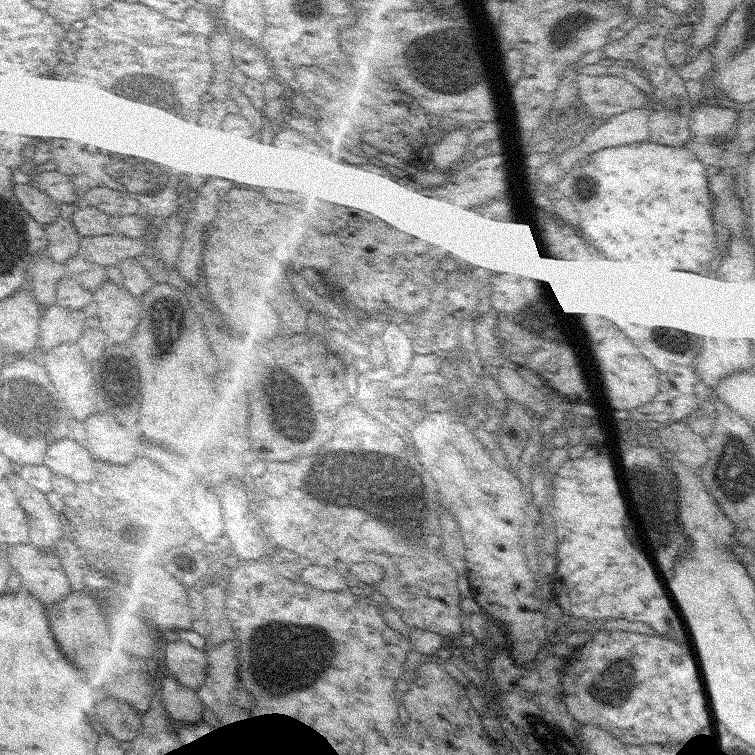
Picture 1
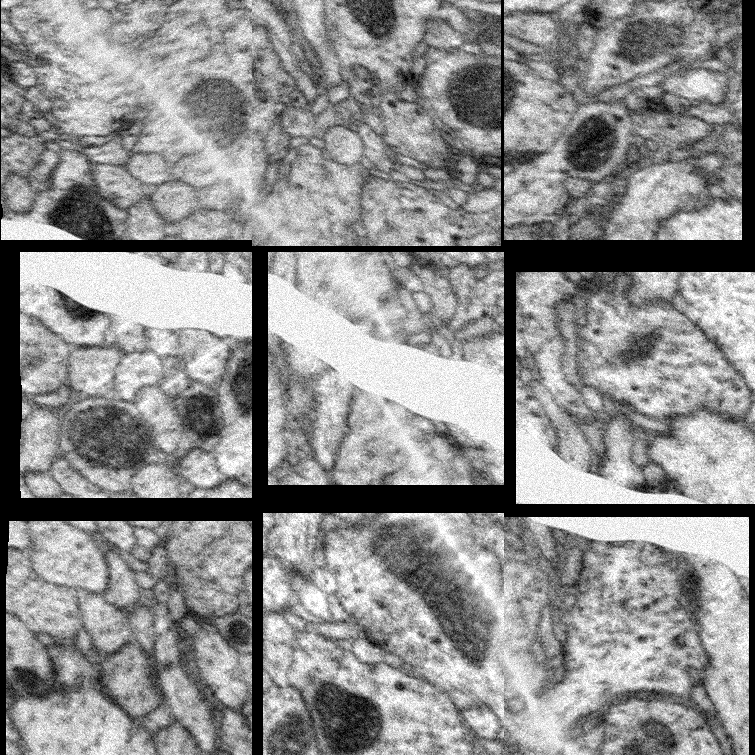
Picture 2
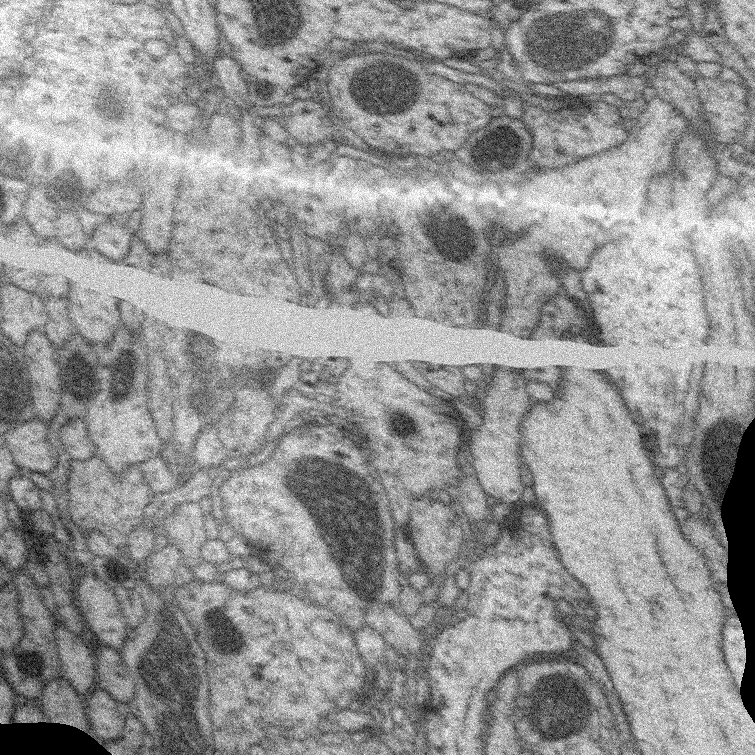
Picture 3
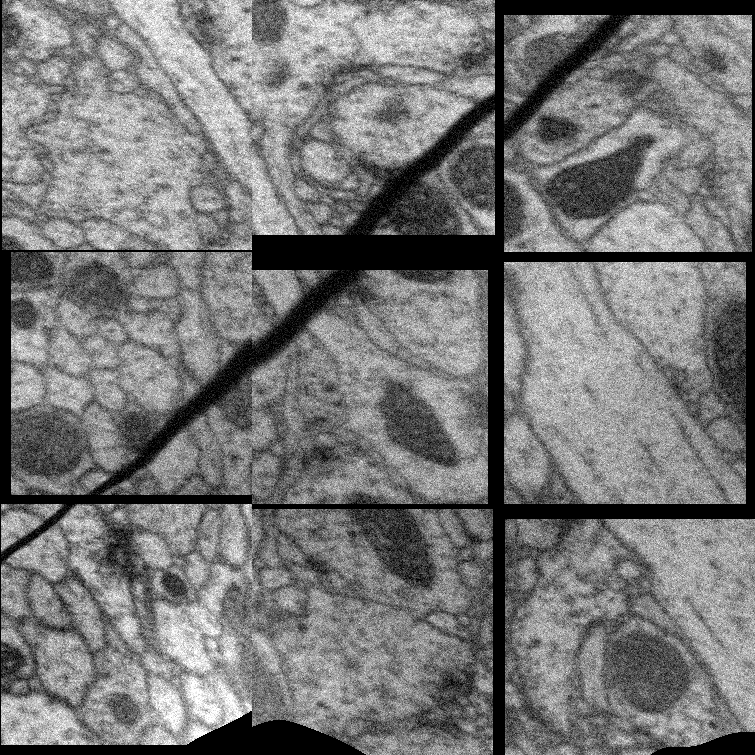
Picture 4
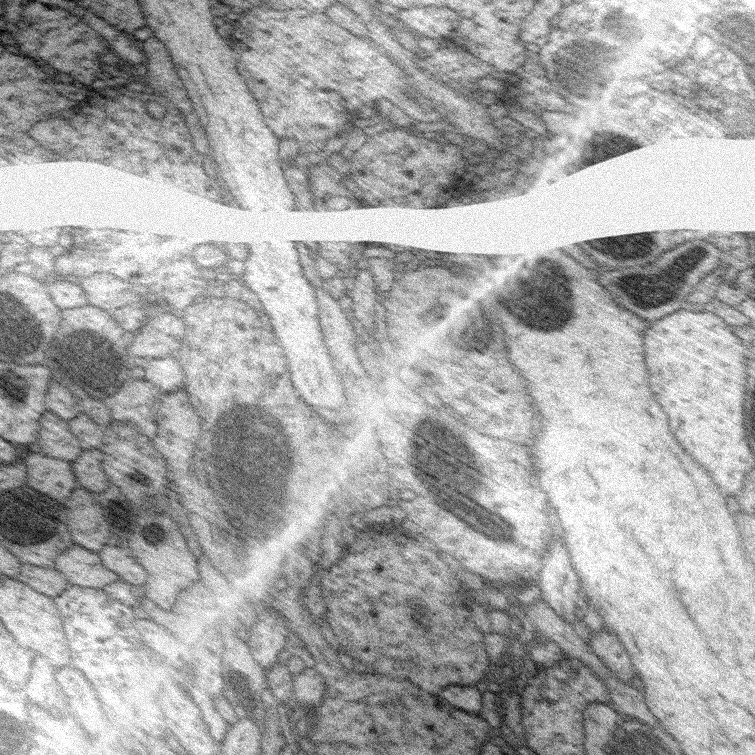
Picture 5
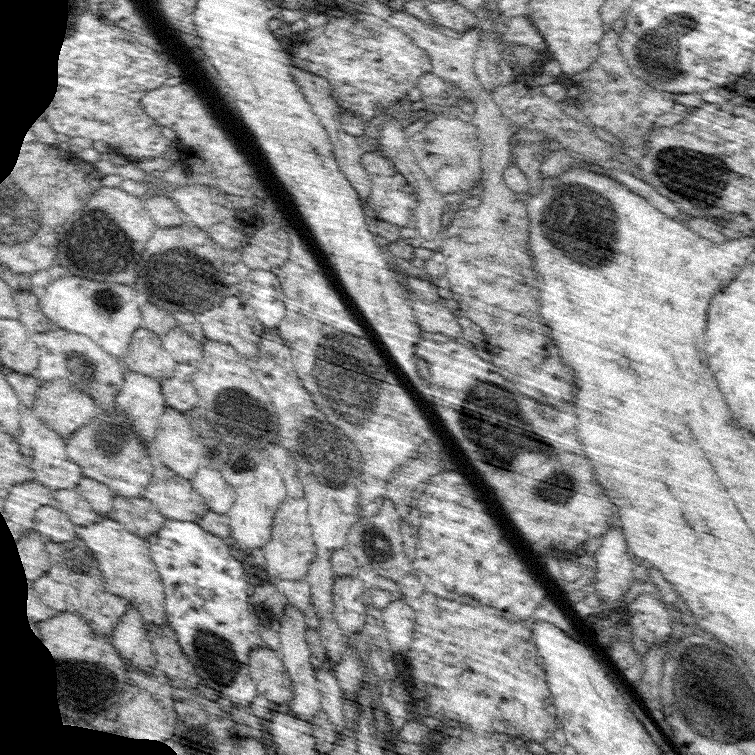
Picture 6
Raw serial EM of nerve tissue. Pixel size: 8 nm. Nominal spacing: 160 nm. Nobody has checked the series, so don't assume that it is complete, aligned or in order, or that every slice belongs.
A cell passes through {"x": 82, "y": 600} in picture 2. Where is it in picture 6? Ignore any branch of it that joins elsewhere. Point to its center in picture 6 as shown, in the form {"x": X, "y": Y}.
{"x": 131, "y": 637}

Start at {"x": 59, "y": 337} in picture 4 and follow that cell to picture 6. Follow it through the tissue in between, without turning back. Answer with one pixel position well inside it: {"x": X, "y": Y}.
{"x": 146, "y": 354}

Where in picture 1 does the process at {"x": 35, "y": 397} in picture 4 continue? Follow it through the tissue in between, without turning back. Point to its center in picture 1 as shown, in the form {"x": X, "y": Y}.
{"x": 17, "y": 321}

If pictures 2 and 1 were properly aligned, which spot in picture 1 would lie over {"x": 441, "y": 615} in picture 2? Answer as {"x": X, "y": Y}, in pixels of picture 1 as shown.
{"x": 394, "y": 538}

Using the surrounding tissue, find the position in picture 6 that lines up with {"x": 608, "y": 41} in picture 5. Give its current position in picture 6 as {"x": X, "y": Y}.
{"x": 675, "y": 35}

